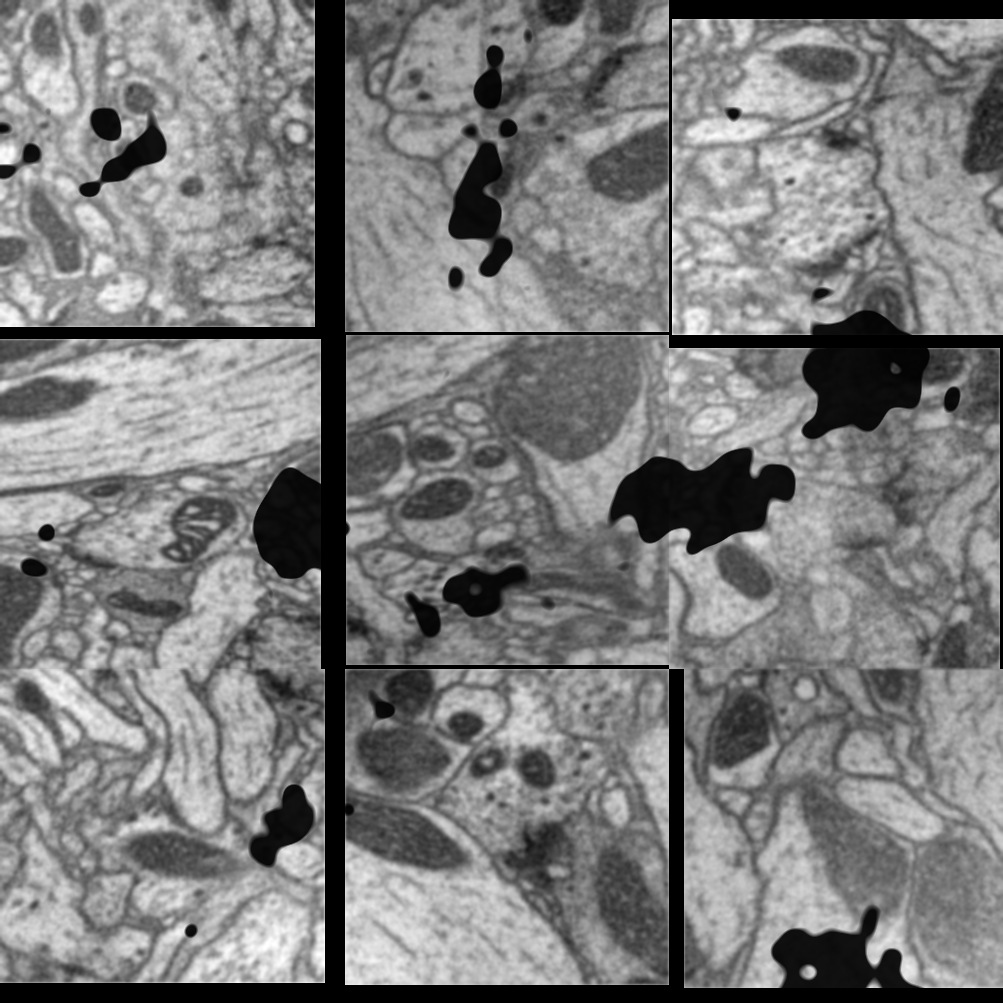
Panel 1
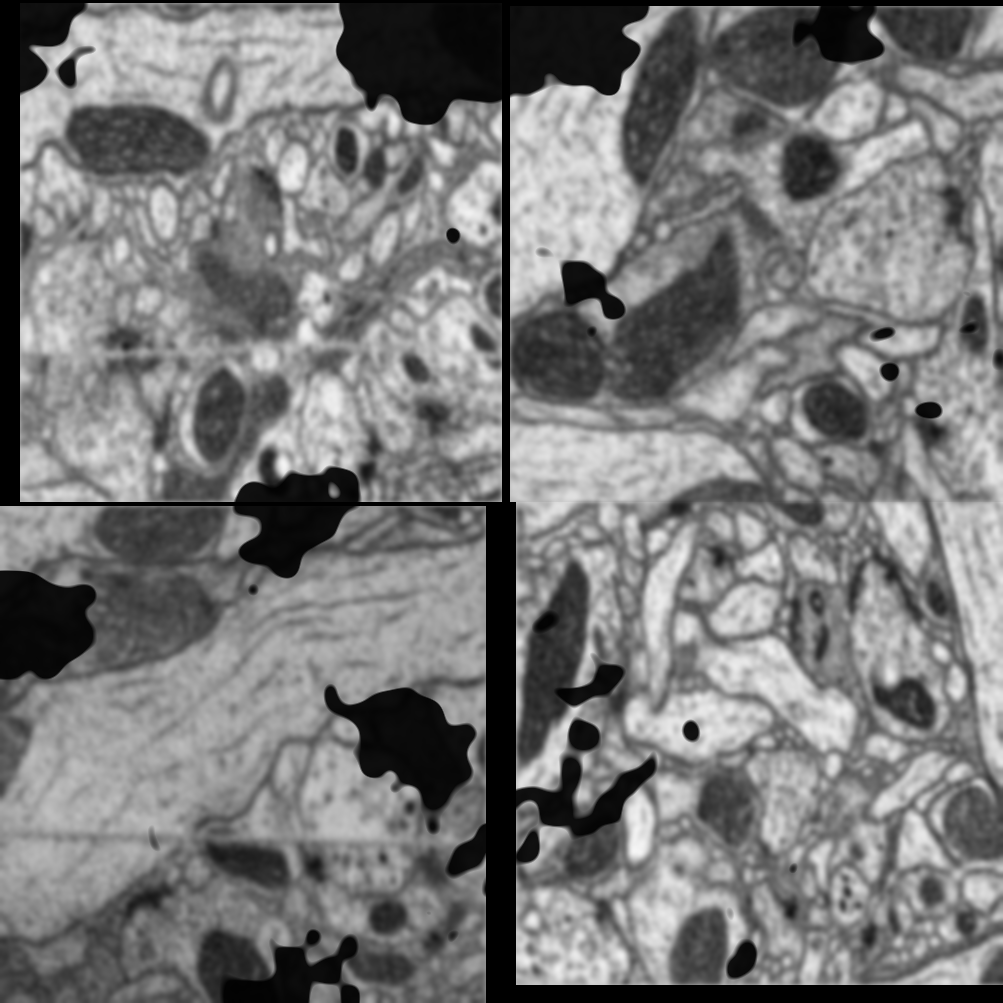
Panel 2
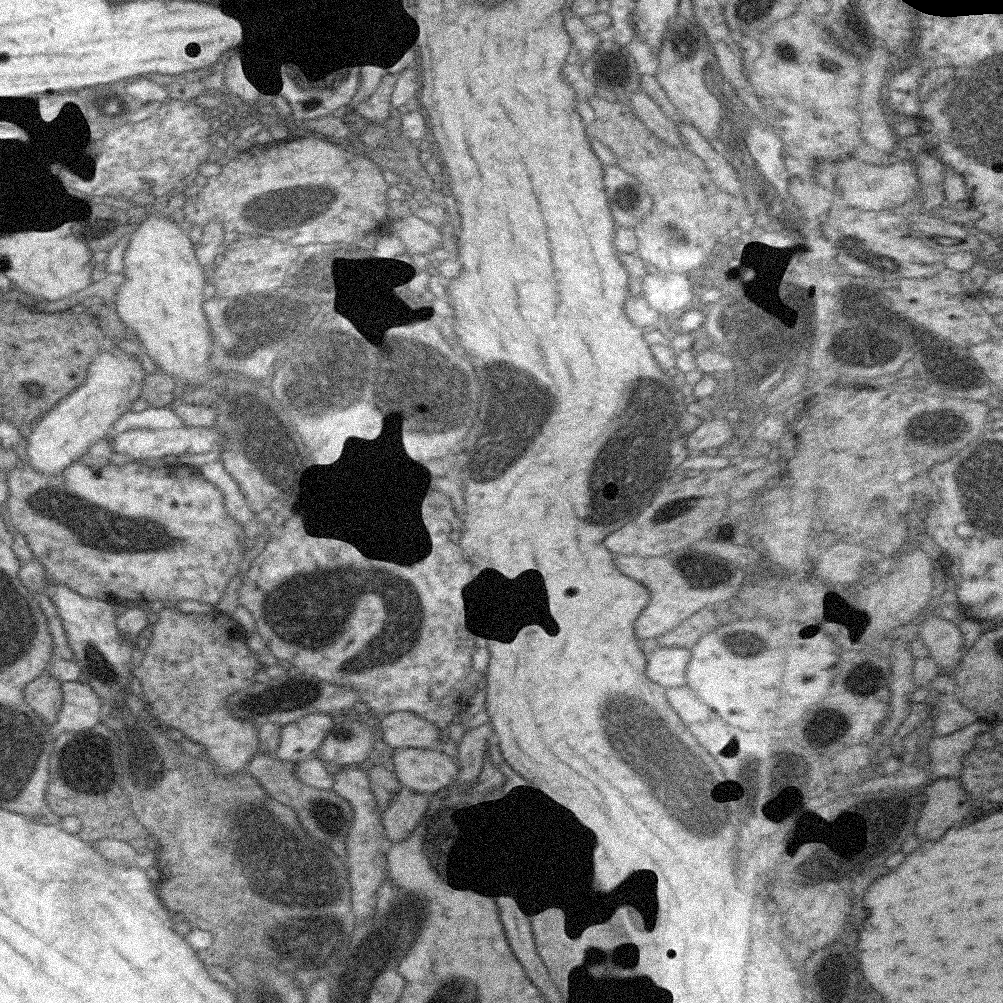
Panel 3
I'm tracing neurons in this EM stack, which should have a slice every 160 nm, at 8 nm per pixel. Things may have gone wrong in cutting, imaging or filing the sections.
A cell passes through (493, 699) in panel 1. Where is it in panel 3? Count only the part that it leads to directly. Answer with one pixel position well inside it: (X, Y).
(82, 711)

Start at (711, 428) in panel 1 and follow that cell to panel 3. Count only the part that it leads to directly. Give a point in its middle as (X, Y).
(707, 435)

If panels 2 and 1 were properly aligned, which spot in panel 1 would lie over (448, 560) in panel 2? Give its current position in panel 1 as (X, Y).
(913, 285)

